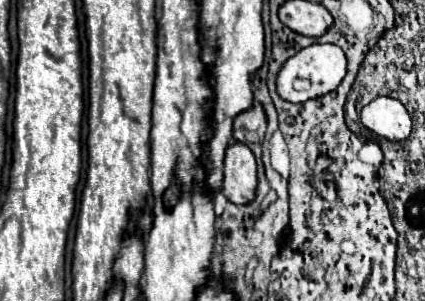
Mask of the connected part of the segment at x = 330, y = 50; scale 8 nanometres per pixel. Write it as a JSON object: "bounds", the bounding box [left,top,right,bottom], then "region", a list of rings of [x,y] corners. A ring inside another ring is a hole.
{"bounds":[278,44,346,104],"region":[[[312,44],[304,50],[300,50],[296,56],[292,56],[284,68],[278,74],[278,94],[280,98],[294,102],[294,104],[302,104],[306,100],[312,98],[320,98],[324,94],[330,94],[332,90],[336,90],[336,86],[340,86],[342,78],[346,74],[346,54],[334,46],[334,44]]]}

